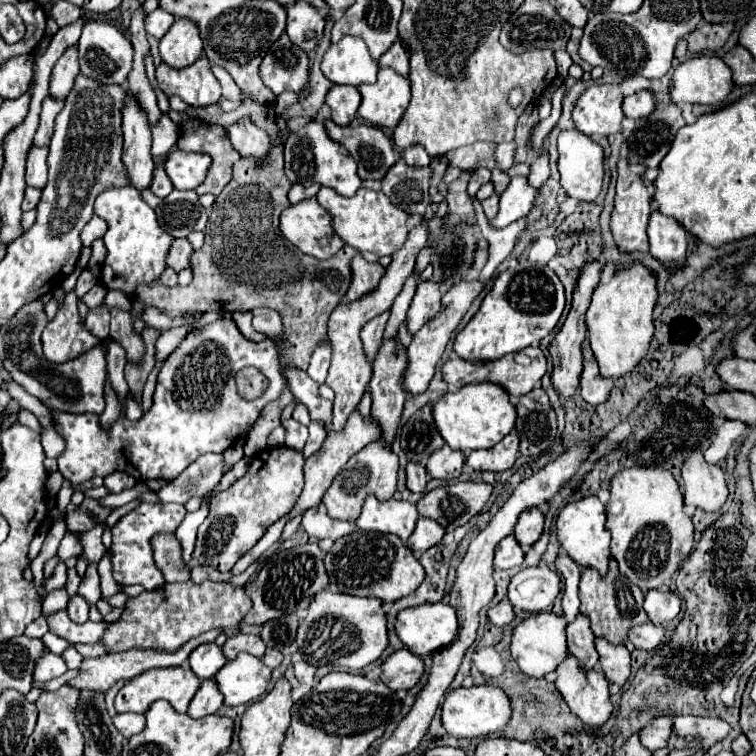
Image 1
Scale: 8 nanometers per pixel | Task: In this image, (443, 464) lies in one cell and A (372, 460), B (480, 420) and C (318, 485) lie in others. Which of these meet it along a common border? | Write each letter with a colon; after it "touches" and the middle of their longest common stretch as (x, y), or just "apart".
A: apart
B: touches (455, 449)
C: apart

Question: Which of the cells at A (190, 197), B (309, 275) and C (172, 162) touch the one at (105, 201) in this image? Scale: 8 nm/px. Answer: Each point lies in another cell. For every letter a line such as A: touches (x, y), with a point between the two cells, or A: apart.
A: touches (161, 226)
B: touches (137, 292)
C: apart

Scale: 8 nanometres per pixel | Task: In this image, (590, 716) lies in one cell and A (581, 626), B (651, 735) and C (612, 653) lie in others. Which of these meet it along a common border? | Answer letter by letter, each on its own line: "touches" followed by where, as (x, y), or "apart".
A: touches (579, 663)
B: apart
C: touches (603, 674)

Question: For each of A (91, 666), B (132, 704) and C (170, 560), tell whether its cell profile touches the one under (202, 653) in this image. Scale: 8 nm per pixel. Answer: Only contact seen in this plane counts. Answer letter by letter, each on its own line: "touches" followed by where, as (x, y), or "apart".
A: touches (197, 646)
B: touches (194, 673)
C: apart

